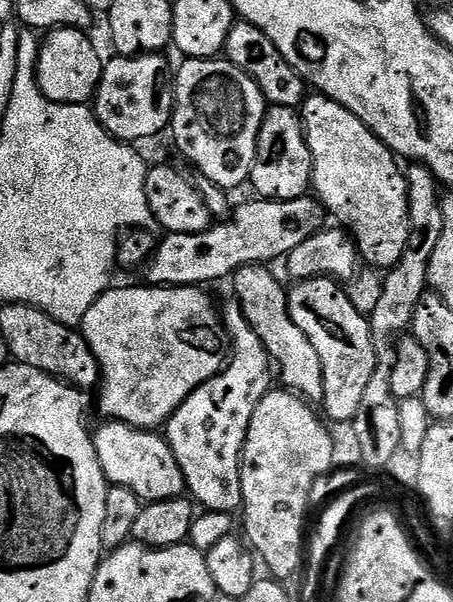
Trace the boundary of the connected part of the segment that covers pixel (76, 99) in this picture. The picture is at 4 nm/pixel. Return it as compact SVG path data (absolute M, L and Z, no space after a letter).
M57 28L41 41L40 55L36 61L36 83L51 102L83 106L95 99L96 90L102 80L105 59L100 58L95 44L88 36L82 30Z

